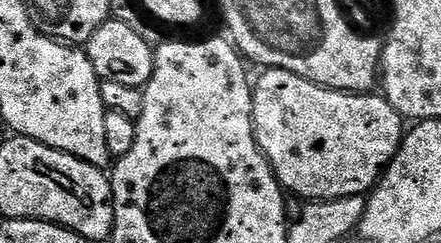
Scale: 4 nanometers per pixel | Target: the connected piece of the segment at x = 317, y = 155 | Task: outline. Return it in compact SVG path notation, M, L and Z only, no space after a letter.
M276 68L266 69L262 74L265 75L258 82L256 79L253 86L253 131L257 146L265 153L282 187L290 195L298 194L304 200L368 195L401 147L400 112L383 96L376 98L373 92L347 94L343 90L329 90L303 76Z

